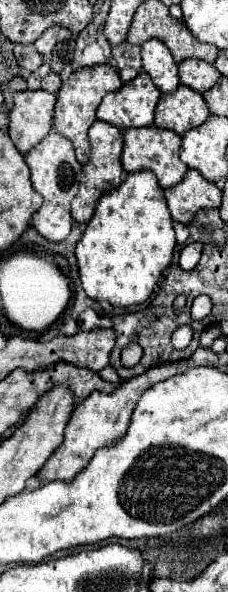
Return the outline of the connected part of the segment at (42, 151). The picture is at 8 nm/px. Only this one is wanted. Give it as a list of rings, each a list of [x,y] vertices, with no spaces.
[[[52,131],[46,139],[42,139],[34,149],[30,149],[26,153],[26,163],[32,171],[34,189],[44,197],[42,207],[32,217],[32,225],[48,241],[64,241],[72,229],[70,201],[78,193],[78,183],[80,183],[80,175],[82,175],[82,165],[76,161],[74,147],[66,137]]]

